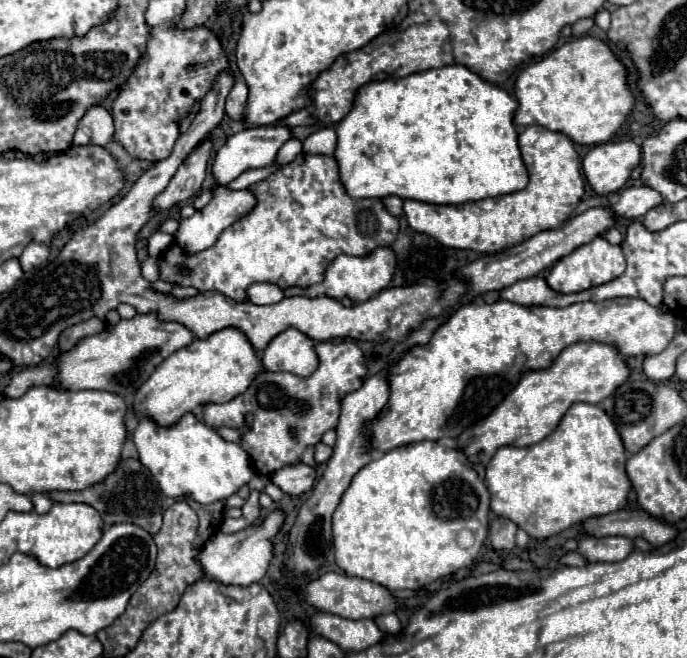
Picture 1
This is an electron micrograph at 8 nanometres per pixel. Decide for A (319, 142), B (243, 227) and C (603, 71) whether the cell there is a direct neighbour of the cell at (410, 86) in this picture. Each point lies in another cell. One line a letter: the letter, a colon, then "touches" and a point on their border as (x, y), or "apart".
A: touches (336, 141)
B: touches (345, 186)
C: touches (515, 112)

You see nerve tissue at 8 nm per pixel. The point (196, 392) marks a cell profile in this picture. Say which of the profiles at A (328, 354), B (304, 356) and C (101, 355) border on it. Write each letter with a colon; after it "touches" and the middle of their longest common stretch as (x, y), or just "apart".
A: touches (234, 397)
B: touches (261, 363)
C: touches (157, 366)

